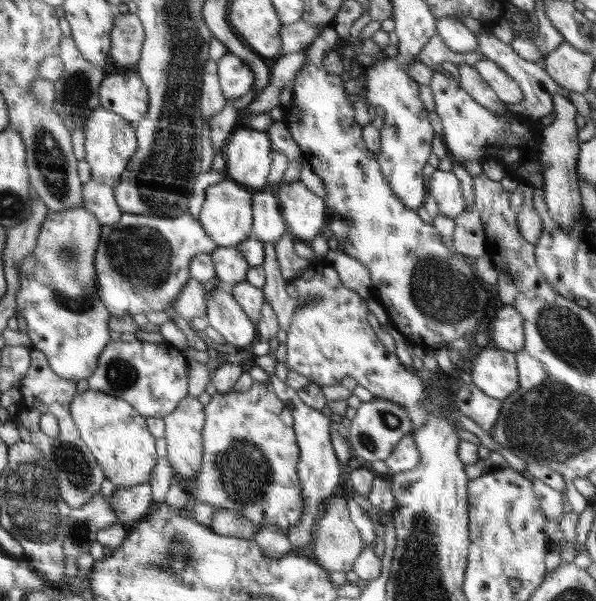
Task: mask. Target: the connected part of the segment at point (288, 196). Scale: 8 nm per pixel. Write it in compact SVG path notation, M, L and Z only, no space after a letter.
M299 181L285 183L277 190L277 200L288 230L309 243L328 223L326 204Z

